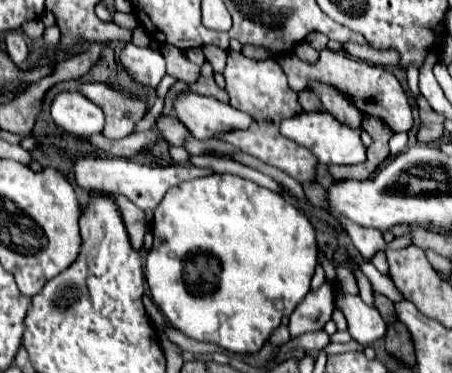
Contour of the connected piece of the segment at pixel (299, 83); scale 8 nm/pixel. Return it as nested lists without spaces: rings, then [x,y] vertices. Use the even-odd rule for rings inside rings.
[[[323,49],[319,55],[319,63],[317,65],[309,65],[303,63],[301,59],[297,59],[297,55],[281,55],[277,57],[277,61],[281,63],[287,79],[289,79],[289,87],[293,91],[301,91],[307,89],[307,81],[317,79],[323,83],[329,83],[333,87],[337,87],[341,93],[349,95],[353,99],[353,103],[369,115],[379,117],[381,121],[385,121],[395,133],[399,131],[409,131],[413,125],[413,113],[411,113],[411,105],[409,105],[409,97],[405,95],[405,91],[401,89],[399,81],[395,79],[393,73],[389,73],[385,67],[355,59],[355,57],[345,57],[339,51],[331,51],[331,49]]]

